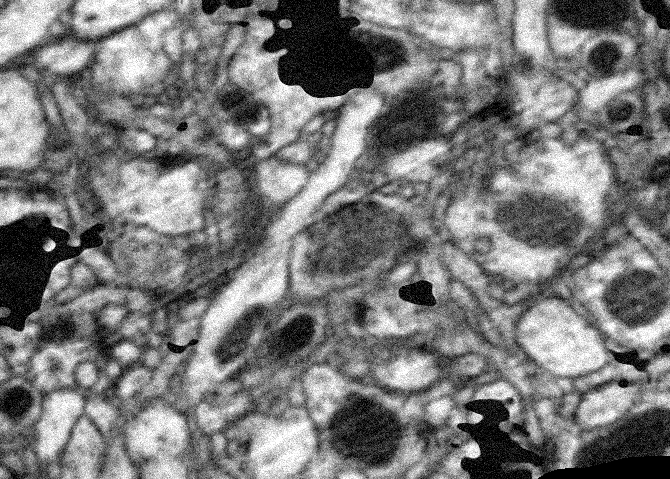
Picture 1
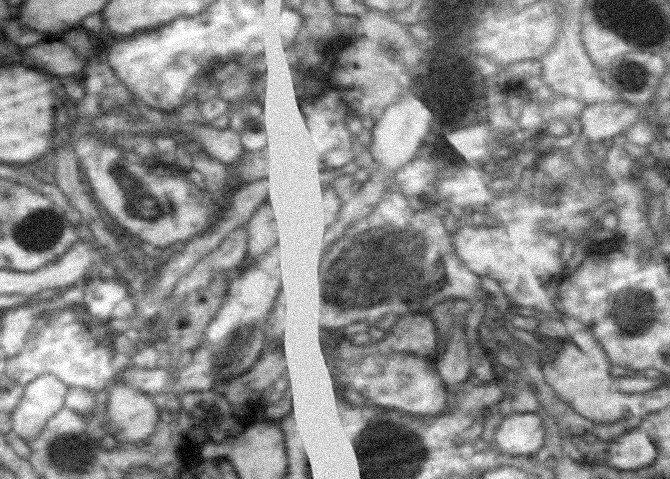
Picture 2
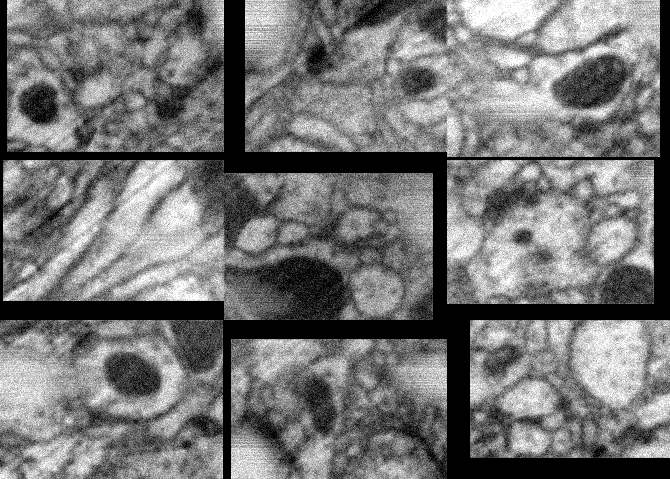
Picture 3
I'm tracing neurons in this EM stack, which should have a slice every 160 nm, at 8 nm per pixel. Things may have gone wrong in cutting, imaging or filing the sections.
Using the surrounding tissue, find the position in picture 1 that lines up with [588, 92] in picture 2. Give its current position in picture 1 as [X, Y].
[566, 83]

